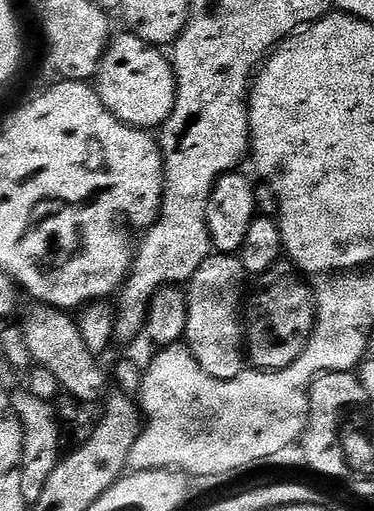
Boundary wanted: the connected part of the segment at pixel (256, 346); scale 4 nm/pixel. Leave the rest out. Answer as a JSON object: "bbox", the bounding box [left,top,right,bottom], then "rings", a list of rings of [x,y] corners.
{"bbox":[245,261,315,371],"rings":[[[280,261],[264,275],[258,276],[255,292],[250,292],[245,307],[245,355],[252,368],[280,371],[305,349],[315,328],[315,292],[311,284],[290,262]]]}

